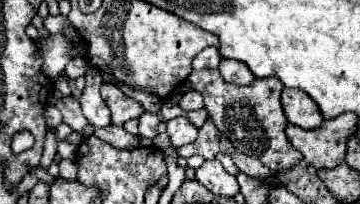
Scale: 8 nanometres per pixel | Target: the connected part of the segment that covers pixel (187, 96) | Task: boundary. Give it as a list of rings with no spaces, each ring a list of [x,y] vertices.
[[[189,90],[189,92],[185,92],[185,94],[181,96],[179,106],[183,106],[185,110],[199,110],[199,108],[203,108],[203,98],[201,98],[199,92]]]

